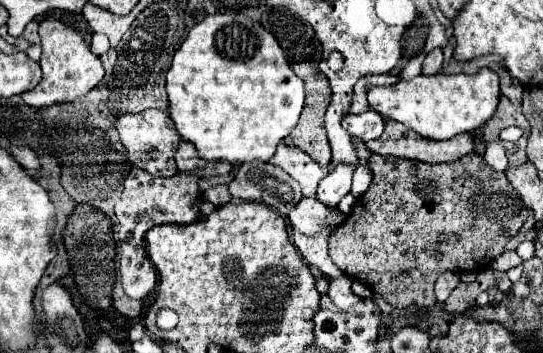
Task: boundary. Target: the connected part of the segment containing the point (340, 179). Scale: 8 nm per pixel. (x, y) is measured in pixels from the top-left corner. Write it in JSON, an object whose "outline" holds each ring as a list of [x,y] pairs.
{"outline":[[[336,165],[334,171],[330,171],[318,185],[316,199],[322,201],[328,207],[336,207],[344,195],[350,193],[354,167],[350,165]]]}

